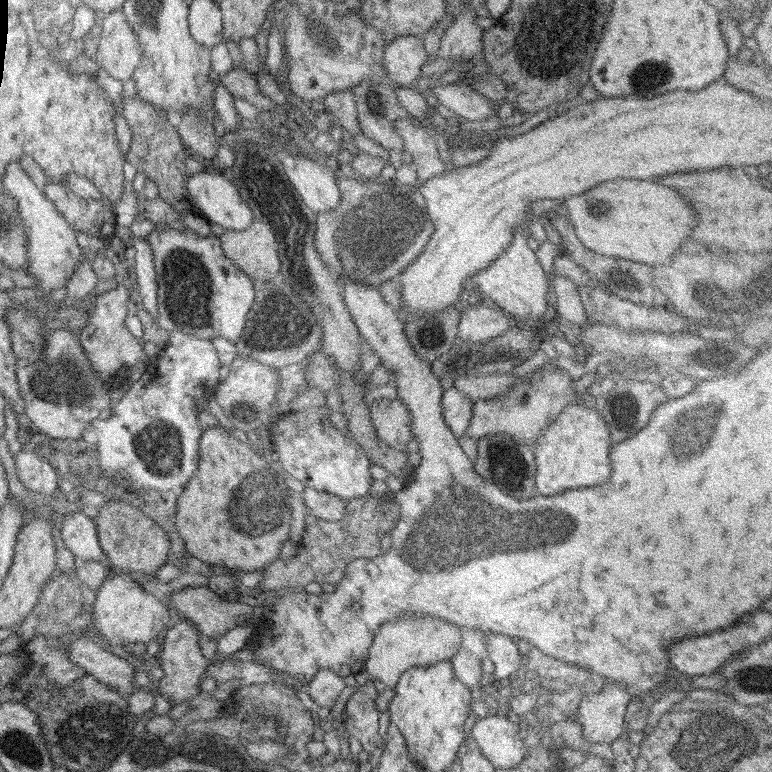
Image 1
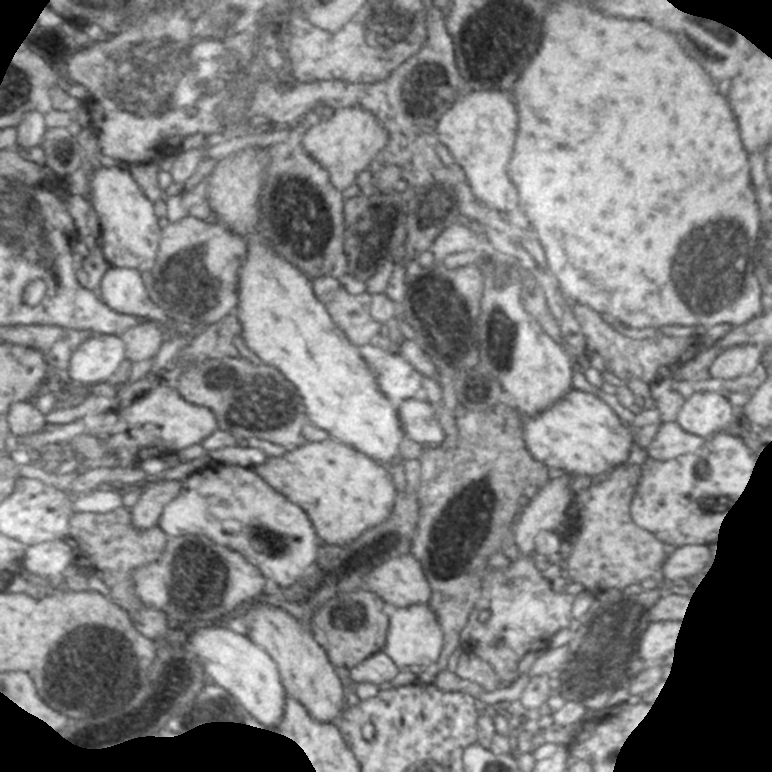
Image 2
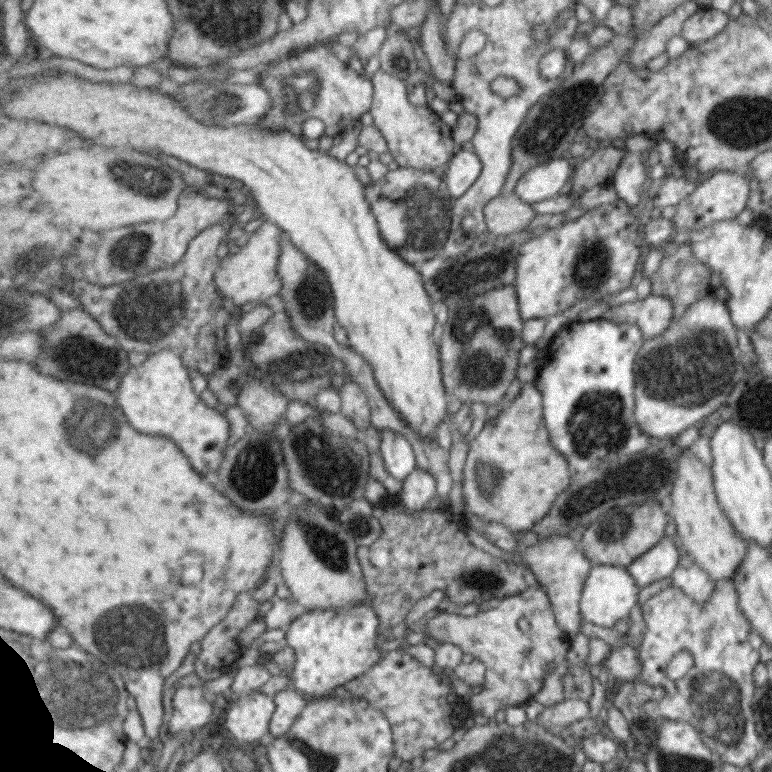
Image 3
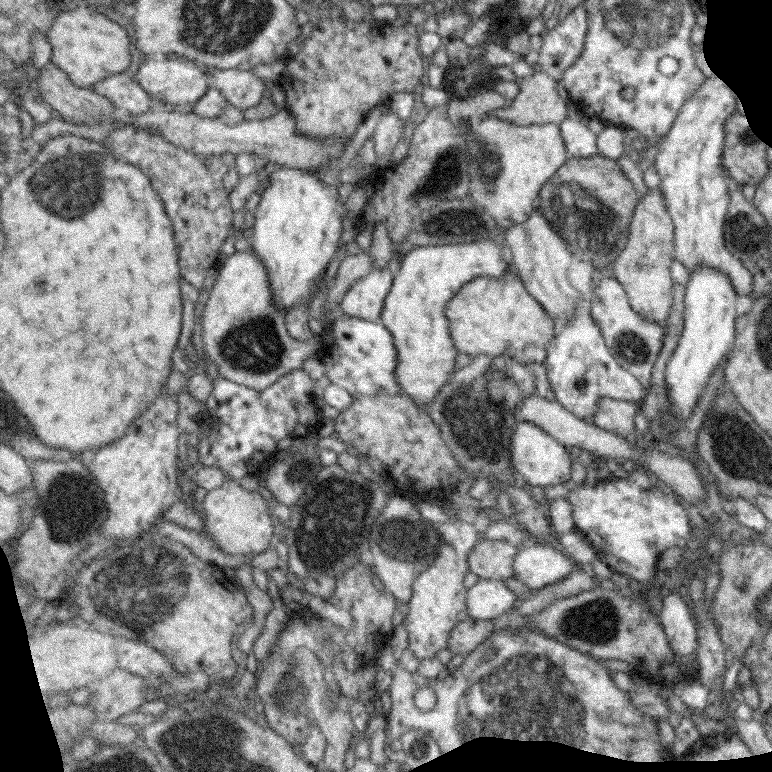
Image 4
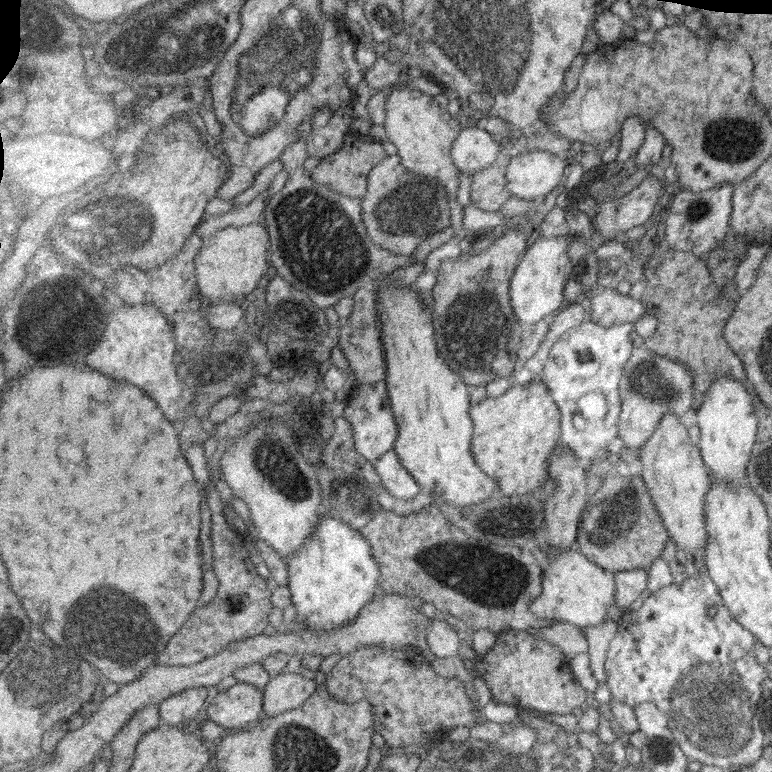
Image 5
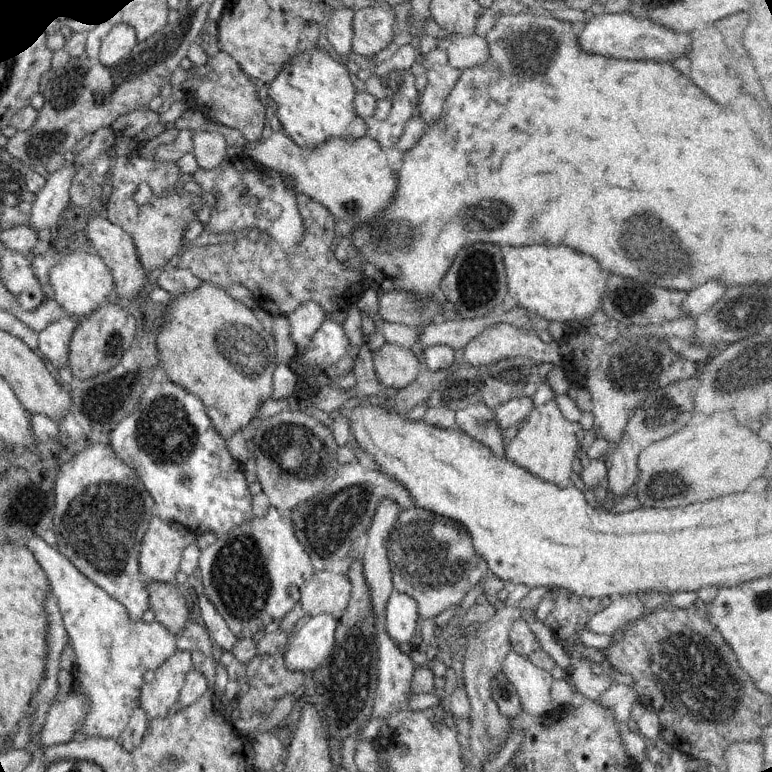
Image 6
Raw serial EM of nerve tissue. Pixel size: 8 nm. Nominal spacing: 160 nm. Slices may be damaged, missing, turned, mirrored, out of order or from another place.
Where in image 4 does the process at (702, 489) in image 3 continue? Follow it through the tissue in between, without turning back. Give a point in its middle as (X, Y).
(642, 268)

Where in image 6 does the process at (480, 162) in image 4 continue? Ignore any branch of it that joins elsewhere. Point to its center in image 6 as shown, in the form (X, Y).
(81, 281)

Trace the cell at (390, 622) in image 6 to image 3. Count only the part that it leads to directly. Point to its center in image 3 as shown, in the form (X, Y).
(462, 171)

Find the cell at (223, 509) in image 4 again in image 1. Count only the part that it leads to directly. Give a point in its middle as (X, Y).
(518, 283)

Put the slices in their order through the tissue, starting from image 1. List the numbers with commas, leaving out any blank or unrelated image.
1, 6, 3, 2, 5, 4

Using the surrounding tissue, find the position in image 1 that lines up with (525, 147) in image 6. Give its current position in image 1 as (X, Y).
(604, 582)

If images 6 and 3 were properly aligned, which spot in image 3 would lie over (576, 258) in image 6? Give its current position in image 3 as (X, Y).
(159, 436)

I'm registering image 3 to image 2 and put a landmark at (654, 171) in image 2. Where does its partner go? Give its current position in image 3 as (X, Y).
(83, 545)

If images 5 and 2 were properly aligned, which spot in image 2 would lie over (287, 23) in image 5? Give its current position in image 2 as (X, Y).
(120, 57)

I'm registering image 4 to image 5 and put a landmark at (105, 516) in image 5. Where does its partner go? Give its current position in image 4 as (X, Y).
(95, 299)

